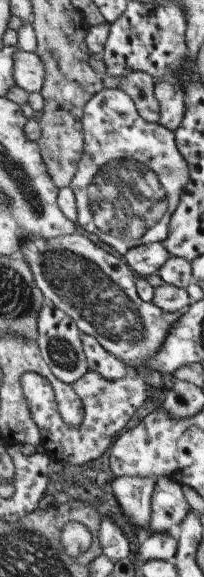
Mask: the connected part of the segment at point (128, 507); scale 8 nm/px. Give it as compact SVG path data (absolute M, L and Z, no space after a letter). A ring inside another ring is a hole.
M121 476L111 481L111 494L115 497L119 508L127 516L127 522L139 530L135 534L139 542L148 537L145 534L145 526L149 524L151 516L151 498L155 480L159 476L140 478L139 476Z

